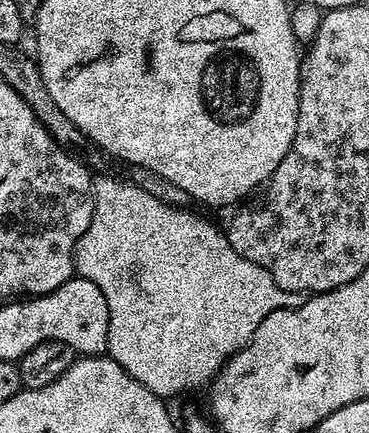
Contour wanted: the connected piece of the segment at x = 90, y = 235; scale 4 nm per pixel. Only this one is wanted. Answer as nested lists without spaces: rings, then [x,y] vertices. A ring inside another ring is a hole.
[[[101,176],[94,180],[93,214],[87,231],[77,240],[75,269],[80,276],[95,283],[95,287],[99,287],[99,291],[103,291],[103,309],[107,314],[107,320],[103,325],[103,341],[107,346],[108,356],[112,357],[115,363],[119,363],[119,367],[123,367],[123,371],[127,371],[127,375],[131,375],[131,379],[139,379],[139,383],[143,383],[143,387],[147,387],[155,396],[170,399],[169,397],[183,392],[184,389],[193,389],[196,385],[208,386],[213,378],[220,373],[221,368],[251,340],[259,323],[263,319],[267,319],[267,315],[271,315],[271,311],[293,309],[304,303],[306,294],[292,293],[279,287],[264,267],[243,259],[243,255],[239,255],[235,251],[235,247],[231,247],[228,236],[222,230],[220,233],[207,218],[192,213],[192,208],[168,205],[155,199],[155,195],[143,191],[143,187],[122,181],[117,177]]]

